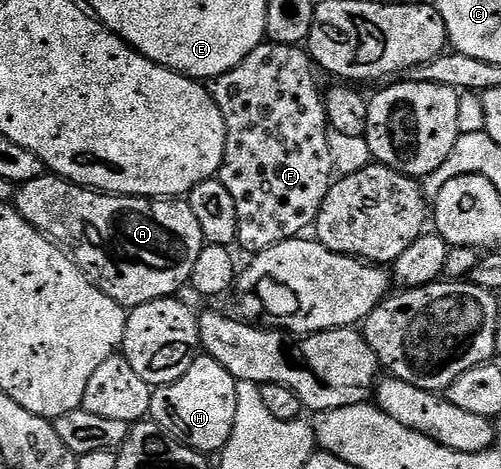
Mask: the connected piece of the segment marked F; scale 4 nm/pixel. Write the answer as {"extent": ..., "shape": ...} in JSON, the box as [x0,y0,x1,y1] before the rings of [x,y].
{"extent":[210,41,335,255],"shape":[[[264,41],[262,46],[249,52],[247,59],[241,64],[237,64],[237,68],[225,72],[220,78],[216,78],[210,83],[211,95],[217,108],[221,108],[221,116],[225,120],[225,128],[227,129],[225,156],[217,177],[221,184],[225,184],[225,189],[233,195],[233,204],[237,204],[237,246],[238,249],[248,250],[248,255],[260,254],[263,250],[273,248],[273,244],[281,244],[285,240],[300,237],[304,232],[310,231],[321,212],[321,204],[325,204],[325,196],[331,191],[335,169],[333,168],[333,160],[329,156],[327,103],[324,91],[319,91],[319,82],[315,79],[315,74],[317,75],[316,67],[306,49]]]}

